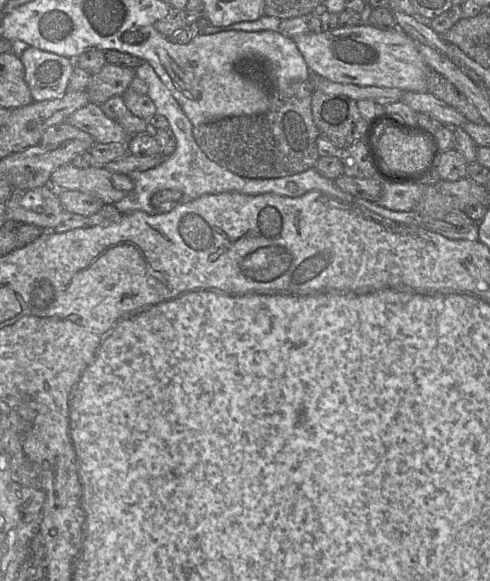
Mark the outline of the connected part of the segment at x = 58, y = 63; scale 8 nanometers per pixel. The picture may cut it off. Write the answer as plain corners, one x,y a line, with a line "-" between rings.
31,46
19,49
24,80
34,101
58,99
67,92
74,61

